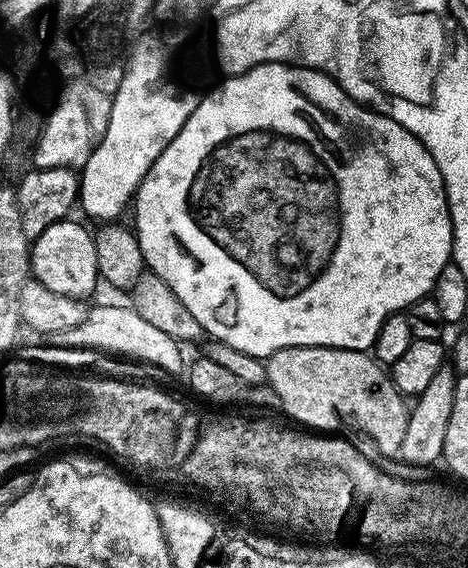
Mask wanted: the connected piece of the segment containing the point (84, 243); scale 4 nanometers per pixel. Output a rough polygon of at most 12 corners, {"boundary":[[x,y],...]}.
{"boundary":[[79,221],[50,225],[31,246],[34,280],[90,298],[96,238]]}

